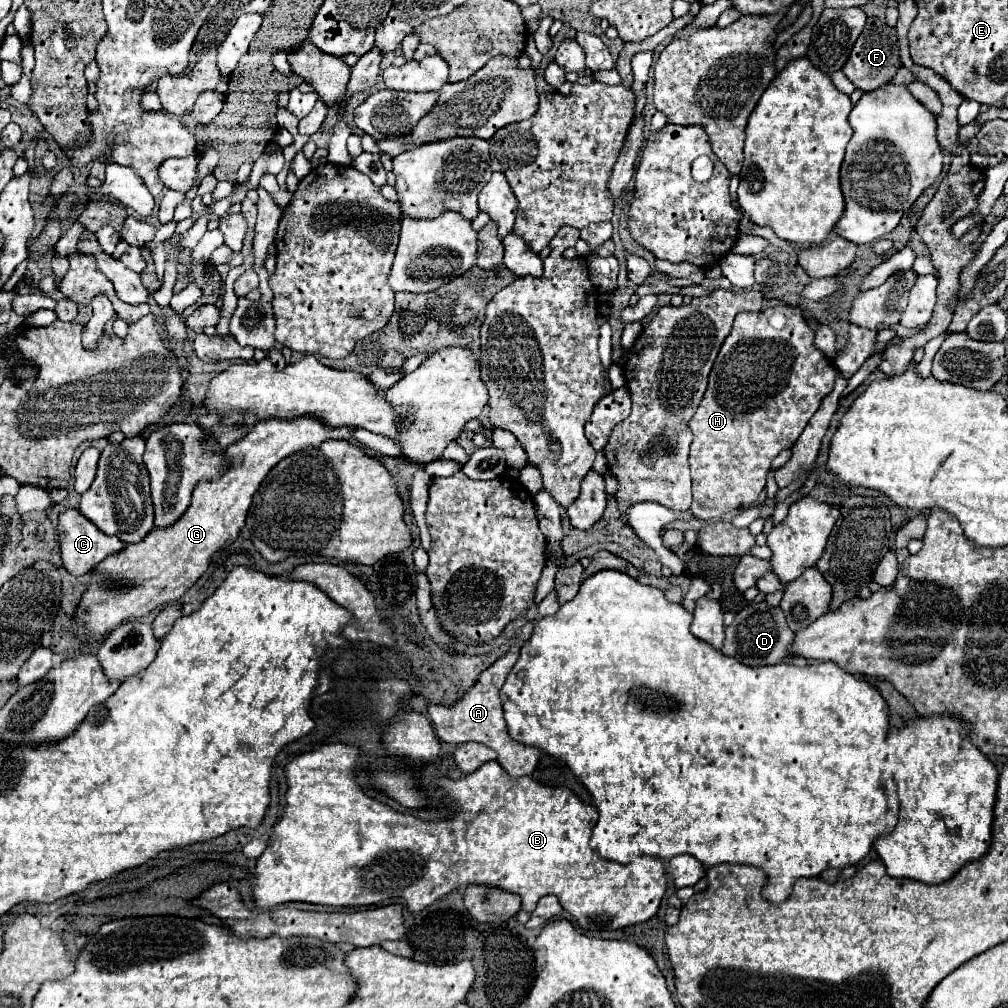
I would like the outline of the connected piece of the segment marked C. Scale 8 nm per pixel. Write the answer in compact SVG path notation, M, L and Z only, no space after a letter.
M65 508L59 514L59 548L61 548L61 560L63 566L73 574L73 576L83 576L89 570L93 570L103 558L107 558L109 554L115 554L119 550L125 548L123 542L119 542L115 536L107 536L105 532L101 532L95 524L91 524L91 520L83 518L83 514L75 508Z

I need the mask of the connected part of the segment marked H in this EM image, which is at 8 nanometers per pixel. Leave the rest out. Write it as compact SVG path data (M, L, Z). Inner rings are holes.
M773 306L759 312L739 312L731 334L725 338L719 356L709 374L705 396L689 420L693 444L689 454L693 502L691 512L703 520L719 520L723 514L737 512L739 506L757 504L765 490L765 478L771 462L781 450L793 448L811 416L817 412L823 396L835 384L835 366L813 346L813 330L803 320L801 310L793 306Z

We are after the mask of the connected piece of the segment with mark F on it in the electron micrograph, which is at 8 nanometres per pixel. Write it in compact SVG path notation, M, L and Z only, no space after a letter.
M871 16L863 28L863 32L859 34L859 40L855 42L849 60L843 66L845 76L861 90L875 90L883 84L887 84L891 80L891 76L895 76L897 68L901 66L899 60L899 52L897 52L897 34L891 26L883 24L879 18Z

